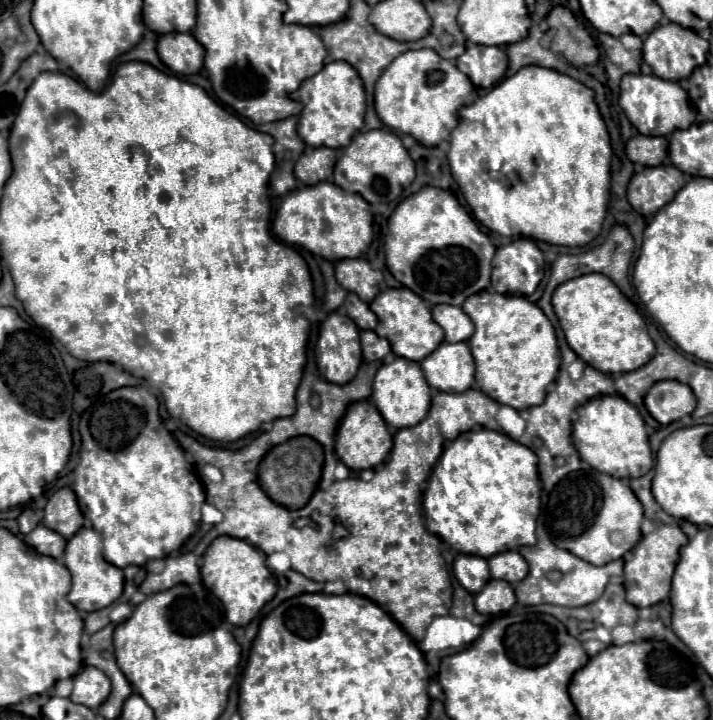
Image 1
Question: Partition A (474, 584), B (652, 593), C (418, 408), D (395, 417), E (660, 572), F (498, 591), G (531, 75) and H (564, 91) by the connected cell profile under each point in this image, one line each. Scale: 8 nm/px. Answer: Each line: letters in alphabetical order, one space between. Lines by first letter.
A
B E
C D
F
G H

